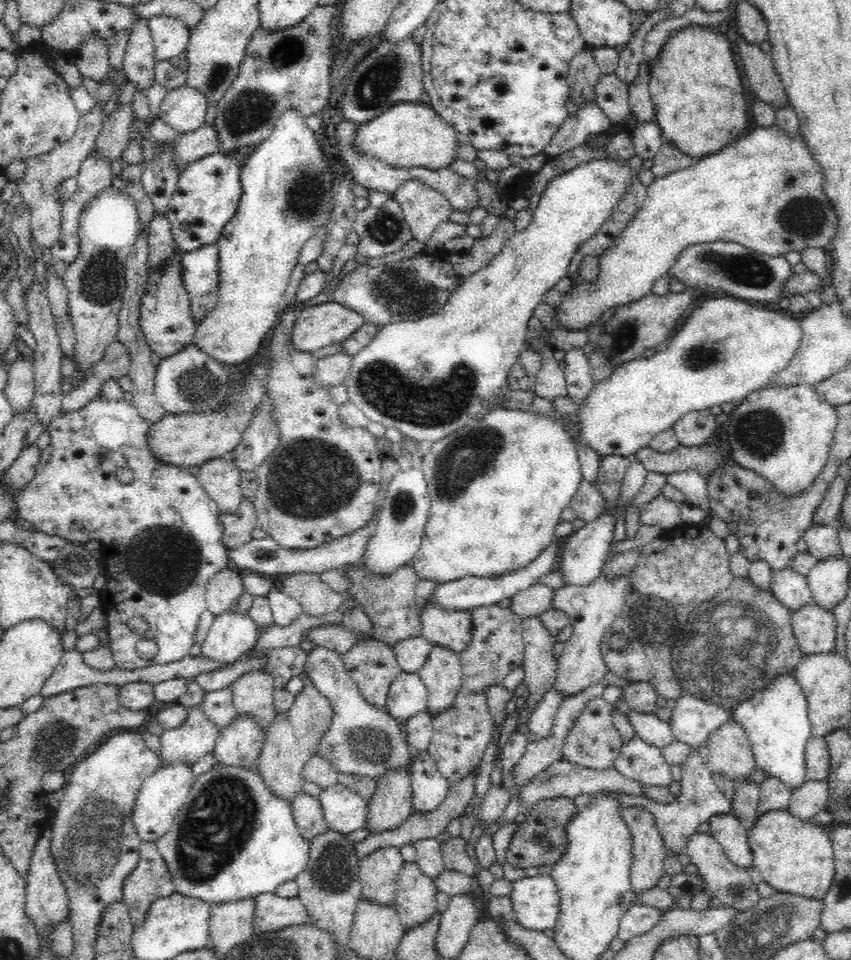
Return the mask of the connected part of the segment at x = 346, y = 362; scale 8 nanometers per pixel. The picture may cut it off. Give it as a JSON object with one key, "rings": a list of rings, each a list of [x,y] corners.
{"rings":[[[344,351],[319,358],[314,369],[315,380],[322,386],[342,385],[352,366],[352,357]]]}

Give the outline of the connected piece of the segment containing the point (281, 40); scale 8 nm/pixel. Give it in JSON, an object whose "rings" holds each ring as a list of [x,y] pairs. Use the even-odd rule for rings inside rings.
{"rings":[[[338,3],[316,6],[302,21],[288,29],[266,31],[259,25],[246,44],[242,64],[238,66],[238,76],[231,82],[230,88],[219,101],[215,129],[220,139],[220,152],[231,154],[241,146],[258,146],[264,138],[270,136],[274,123],[284,110],[291,107],[300,111],[304,117],[317,114],[324,109],[331,91],[331,64],[337,51],[334,48],[335,28],[341,13]]]}

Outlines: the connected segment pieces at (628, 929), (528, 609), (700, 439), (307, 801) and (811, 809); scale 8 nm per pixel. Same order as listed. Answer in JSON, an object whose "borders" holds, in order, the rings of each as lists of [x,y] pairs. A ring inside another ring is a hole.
{"borders":[[[[632,906],[619,920],[617,938],[628,942],[634,936],[646,934],[659,921],[661,909],[649,906]]],[[[537,583],[529,589],[518,592],[512,598],[512,605],[509,606],[518,616],[528,618],[536,616],[554,605],[556,590]]],[[[709,409],[691,410],[683,414],[673,426],[680,445],[702,445],[715,432],[715,420]]],[[[300,790],[291,800],[293,817],[300,834],[308,841],[329,828],[319,796]]],[[[828,779],[806,780],[793,790],[787,809],[804,821],[813,821],[816,814],[827,810],[829,796]]]]}

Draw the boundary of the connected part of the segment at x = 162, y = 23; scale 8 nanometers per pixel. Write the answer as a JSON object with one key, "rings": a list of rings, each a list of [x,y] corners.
{"rings":[[[154,16],[148,19],[148,26],[153,38],[156,61],[170,61],[188,50],[191,29],[179,19]]]}

